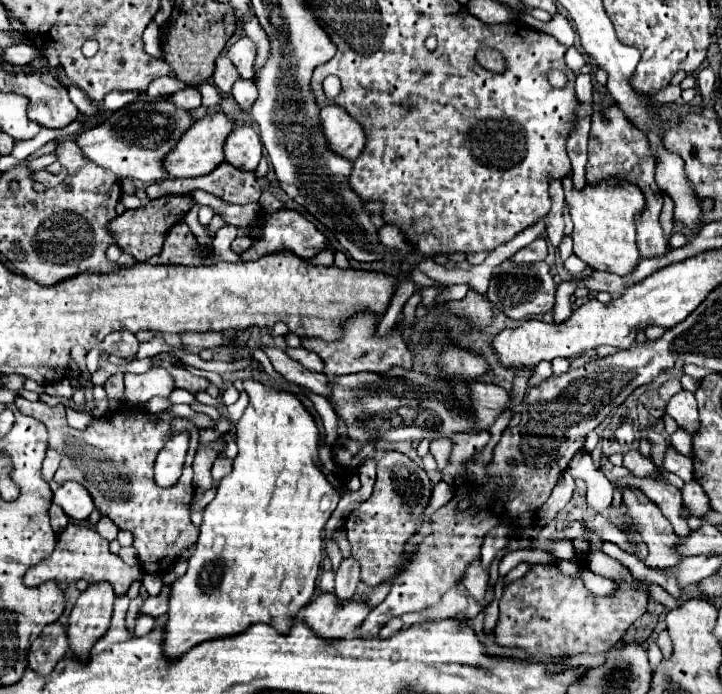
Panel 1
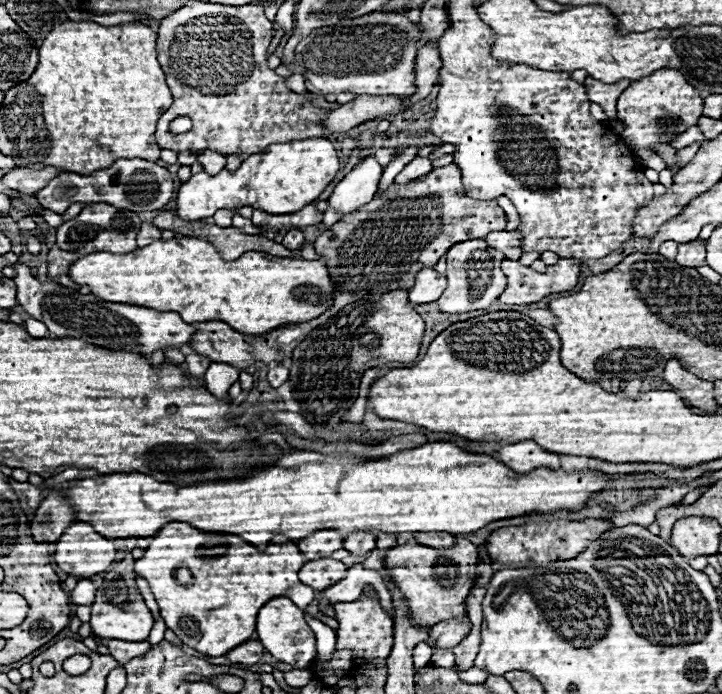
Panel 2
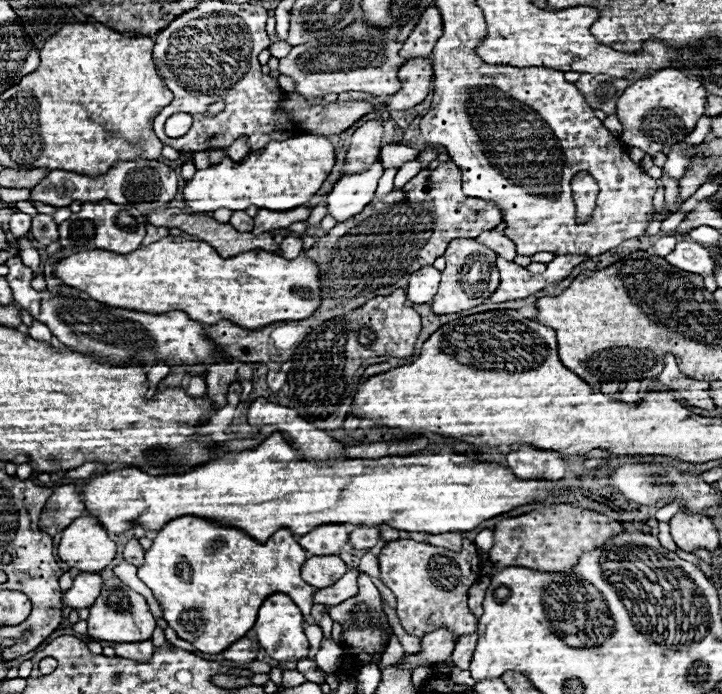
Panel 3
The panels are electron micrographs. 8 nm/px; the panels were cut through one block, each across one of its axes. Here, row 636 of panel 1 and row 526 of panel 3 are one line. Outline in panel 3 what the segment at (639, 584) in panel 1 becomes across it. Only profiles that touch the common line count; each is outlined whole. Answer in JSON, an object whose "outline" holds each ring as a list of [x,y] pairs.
{"outline":[[[544,504],[540,512],[502,520],[498,522],[496,528],[494,528],[494,546],[488,552],[496,568],[526,566],[530,570],[544,570],[544,572],[572,570],[572,566],[584,552],[602,546],[604,540],[624,530],[620,522],[592,510],[576,508],[572,504]]]}

